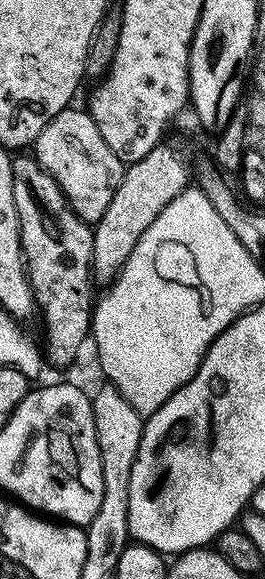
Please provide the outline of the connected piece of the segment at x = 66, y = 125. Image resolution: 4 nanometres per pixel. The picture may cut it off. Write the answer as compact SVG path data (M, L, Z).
M77 108L59 111L59 115L39 131L31 153L53 176L55 183L59 183L69 206L85 221L96 223L111 204L127 165L115 151L111 151L111 147L107 147L107 139L99 135L99 127L91 114L84 108Z

